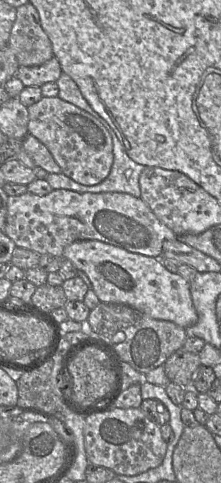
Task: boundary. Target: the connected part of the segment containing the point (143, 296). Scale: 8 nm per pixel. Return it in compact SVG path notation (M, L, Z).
M78 240L65 247L63 258L88 276L101 302L124 304L153 319L170 321L183 328L198 320L190 282L178 273L168 271L156 257L132 253L98 240Z

